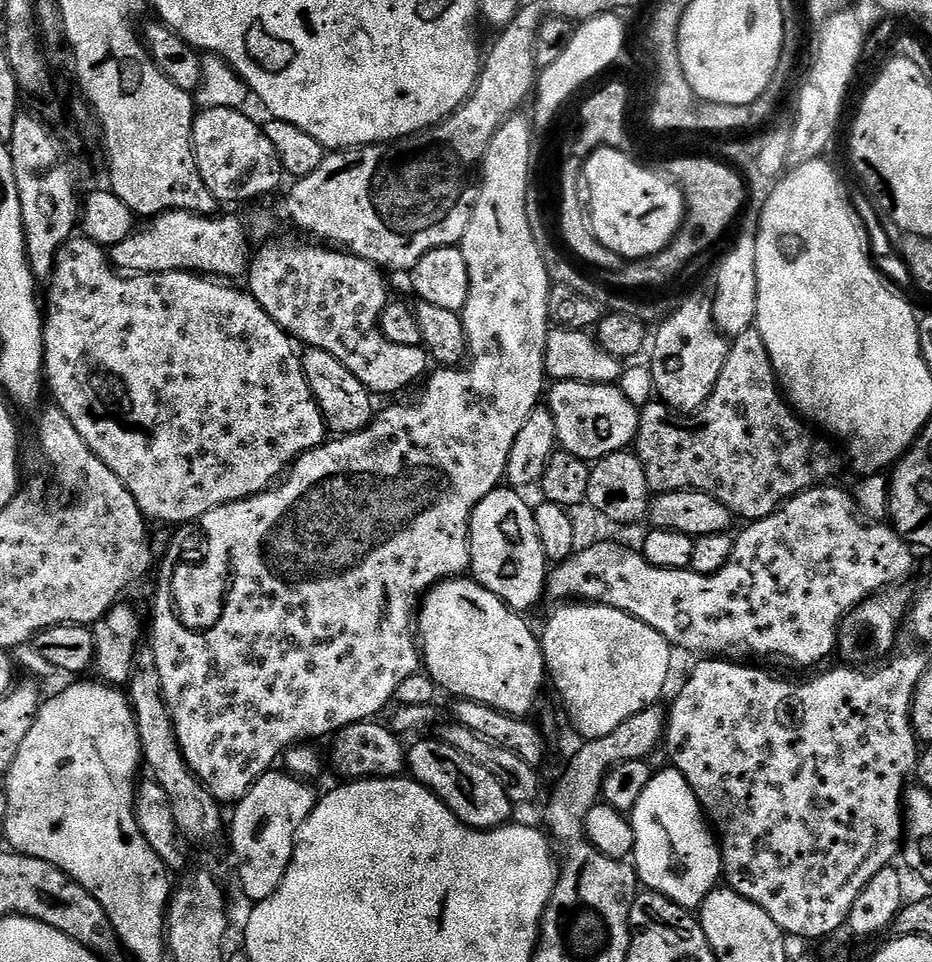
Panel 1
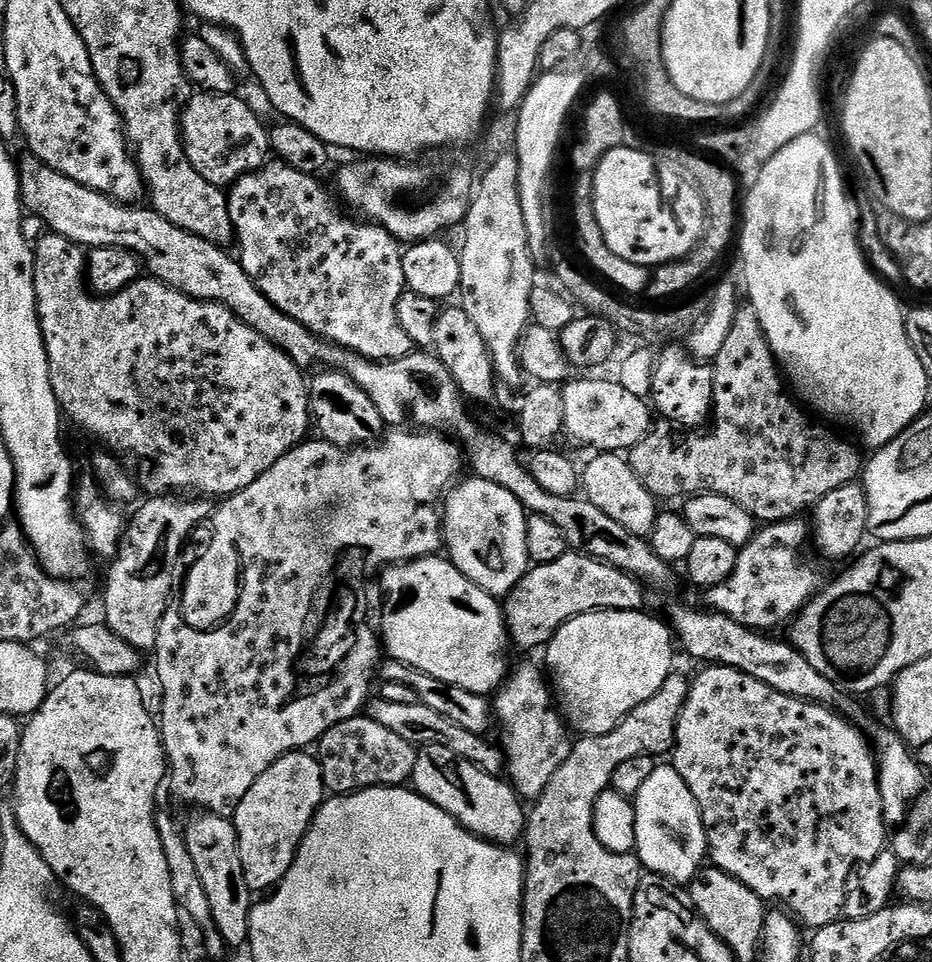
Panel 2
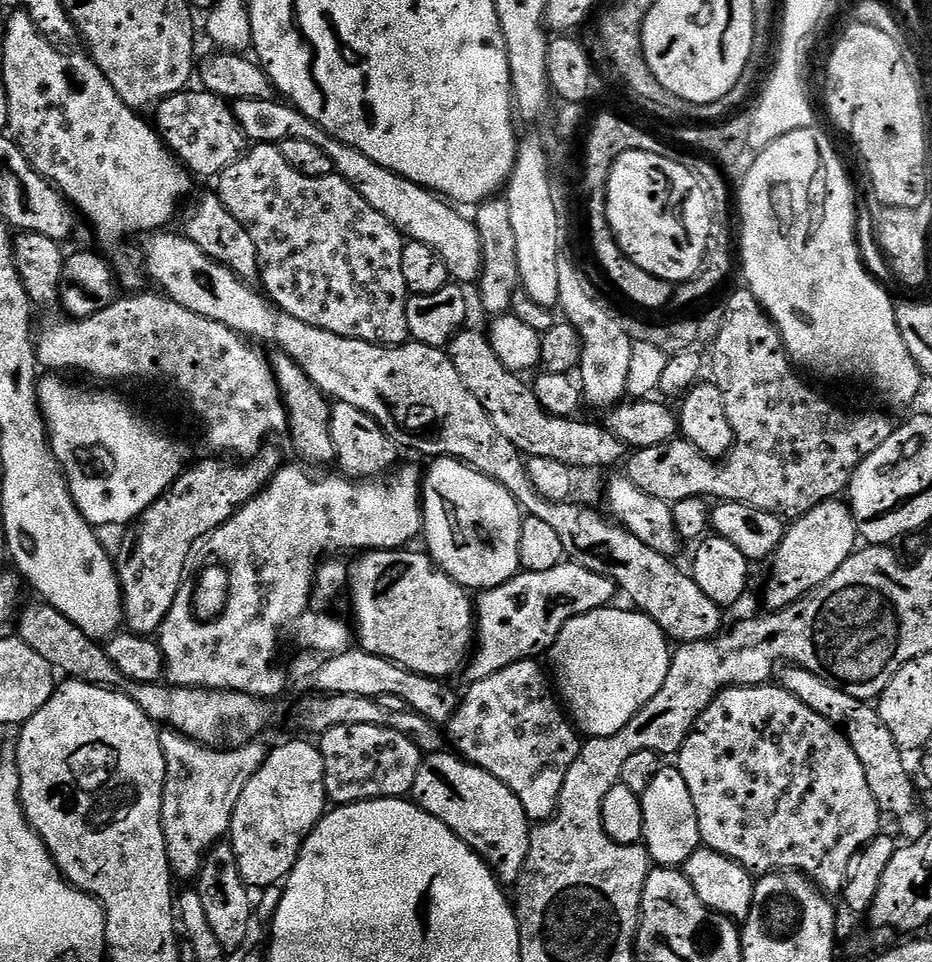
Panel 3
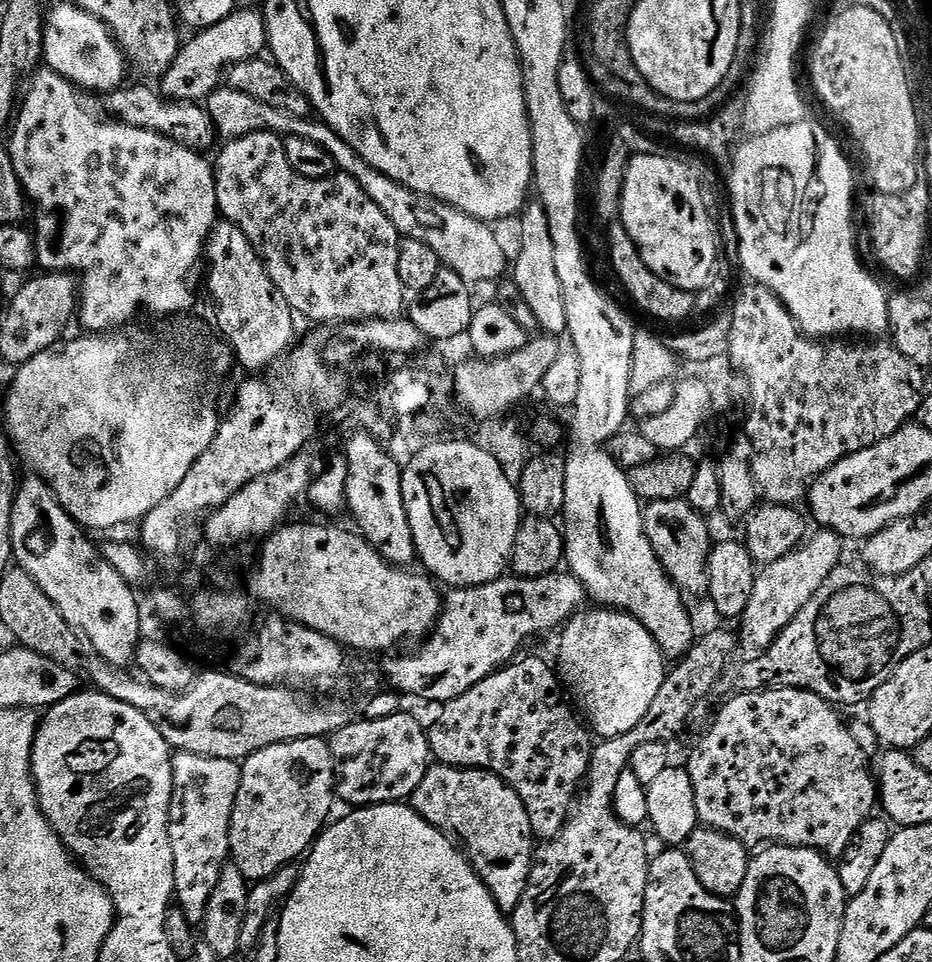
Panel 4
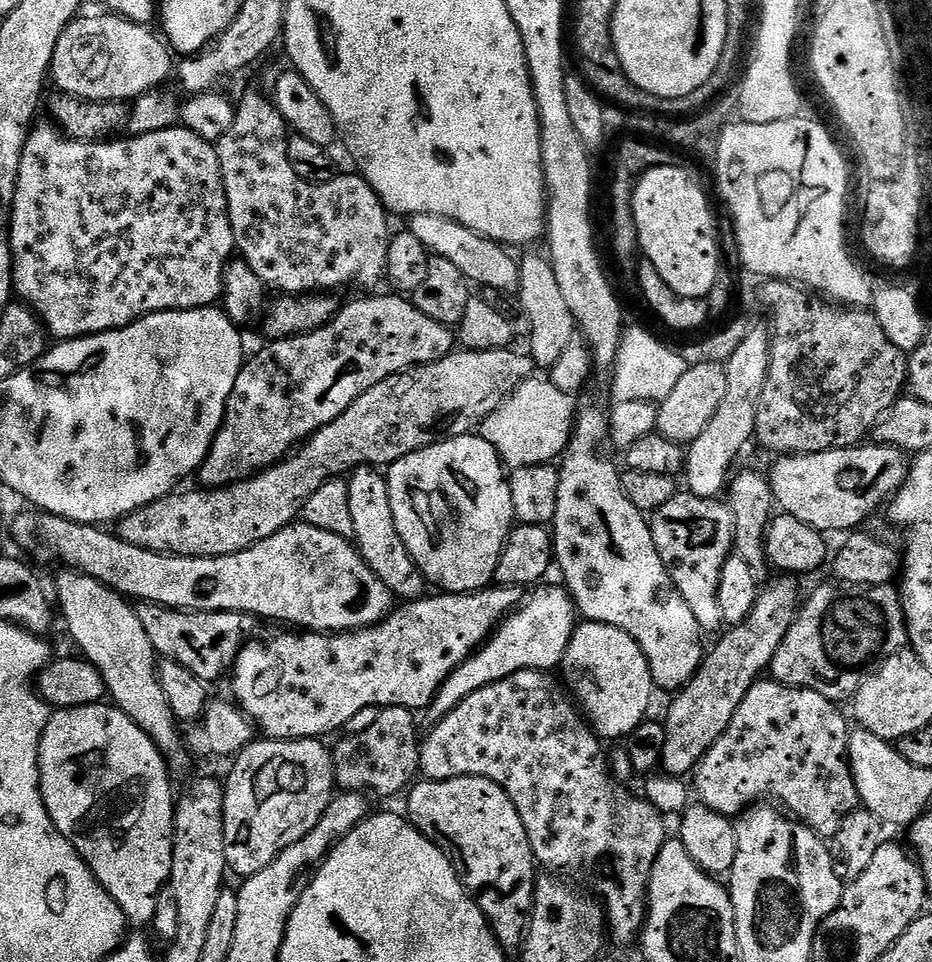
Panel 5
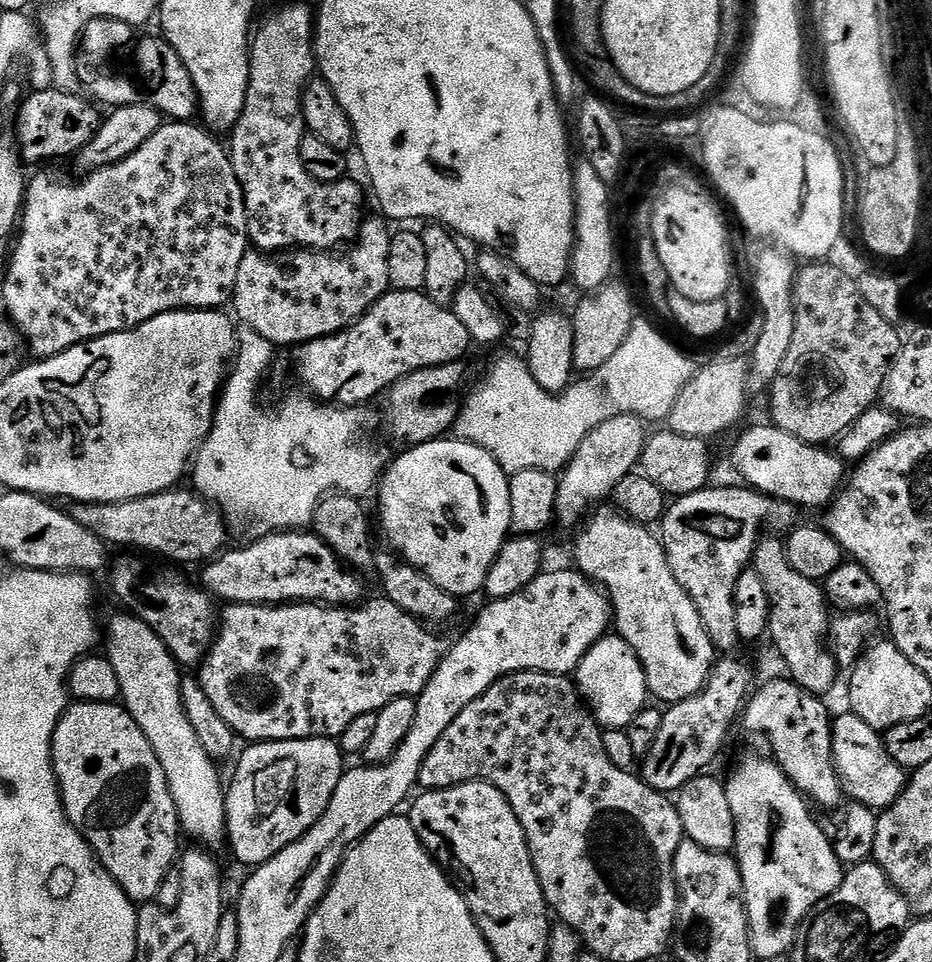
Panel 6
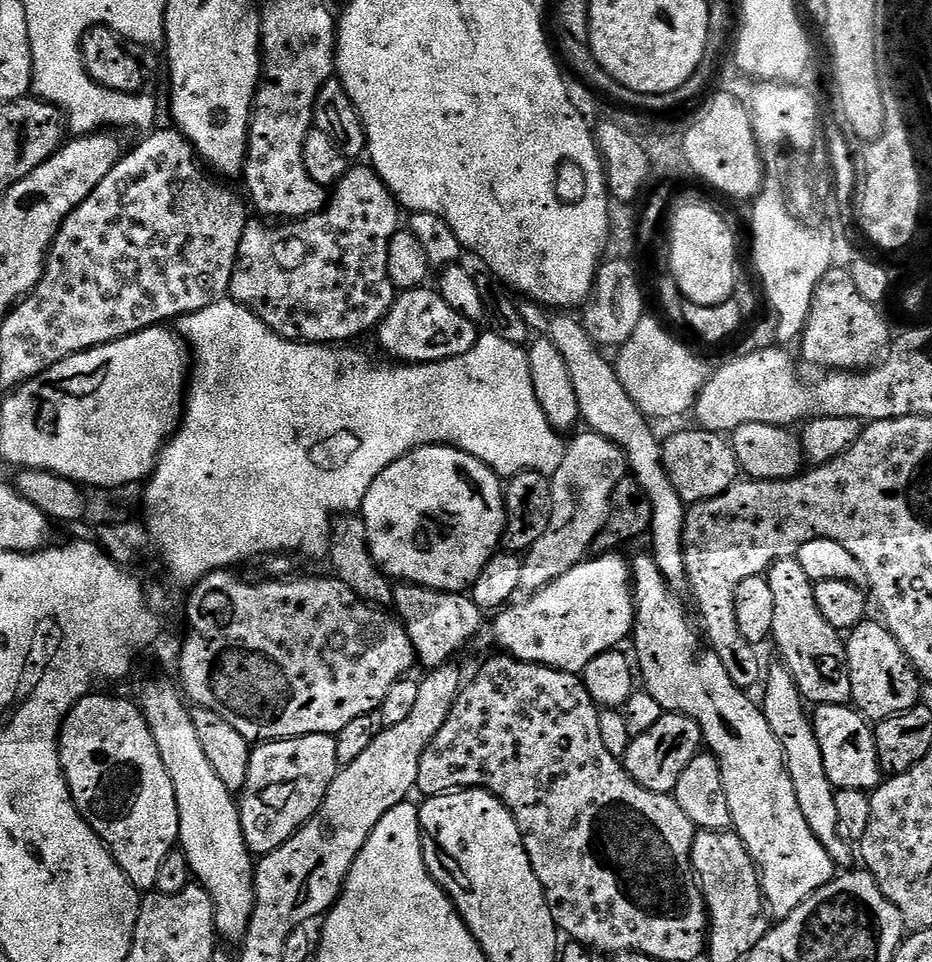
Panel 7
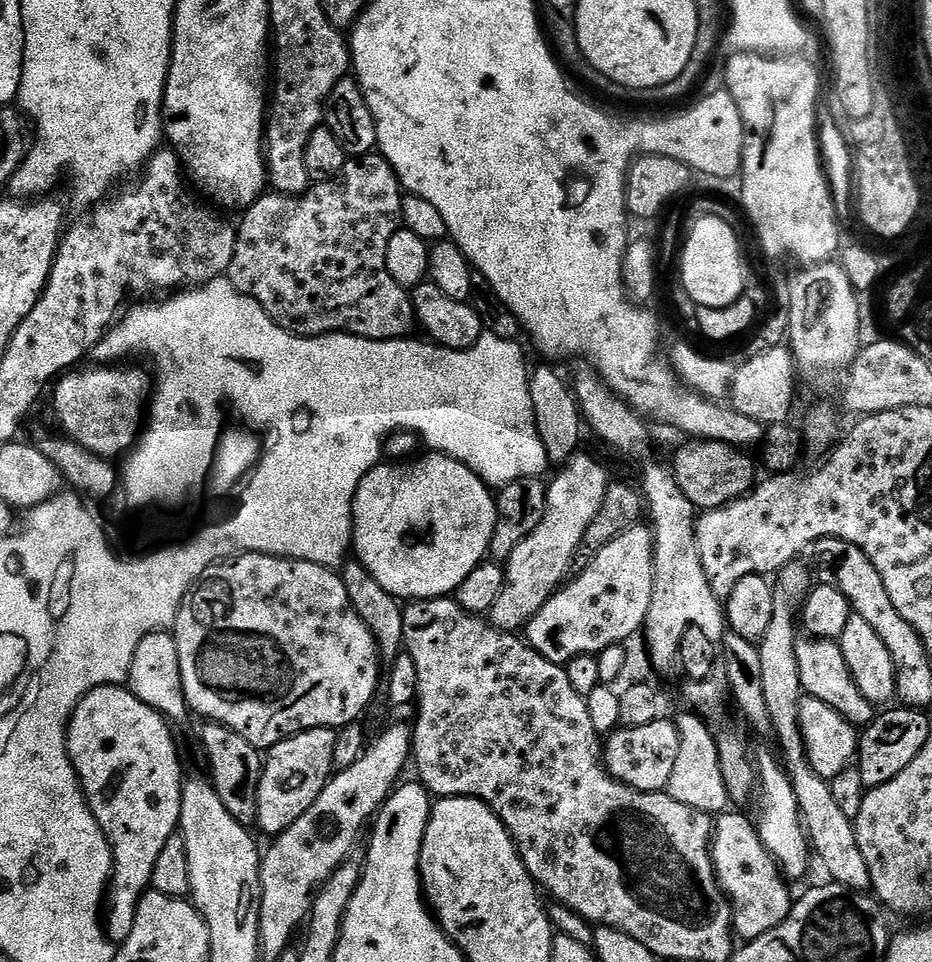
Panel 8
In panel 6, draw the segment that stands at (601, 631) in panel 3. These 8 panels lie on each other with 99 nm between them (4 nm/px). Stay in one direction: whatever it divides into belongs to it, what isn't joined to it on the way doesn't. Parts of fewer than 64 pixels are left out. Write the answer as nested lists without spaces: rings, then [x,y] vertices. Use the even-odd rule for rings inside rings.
[[[615,634],[603,636],[592,649],[582,658],[574,673],[574,683],[592,717],[596,719],[601,729],[627,729],[630,722],[634,722],[636,715],[649,703],[650,693],[646,674],[642,670],[642,662],[638,662],[638,654],[630,650],[624,639]]]

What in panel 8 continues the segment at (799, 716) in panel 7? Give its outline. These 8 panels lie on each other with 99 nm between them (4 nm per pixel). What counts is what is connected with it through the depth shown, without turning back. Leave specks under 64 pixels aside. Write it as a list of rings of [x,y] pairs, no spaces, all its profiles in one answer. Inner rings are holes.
[[[800,563],[783,565],[778,572],[780,581],[778,579],[775,581],[772,590],[774,618],[770,618],[770,627],[758,642],[762,658],[762,694],[766,698],[766,710],[770,713],[774,740],[780,743],[779,755],[782,757],[782,766],[794,786],[794,794],[800,807],[800,819],[815,859],[817,856],[821,866],[828,871],[829,881],[853,888],[856,892],[863,892],[871,889],[872,883],[866,858],[862,858],[862,850],[858,850],[856,825],[853,820],[846,818],[846,814],[842,814],[842,809],[835,804],[831,783],[814,774],[814,766],[810,766],[810,758],[806,754],[806,746],[798,722],[798,706],[802,689],[798,674],[796,628],[798,632],[800,610],[804,607],[804,600],[814,584],[814,576],[809,565]]]

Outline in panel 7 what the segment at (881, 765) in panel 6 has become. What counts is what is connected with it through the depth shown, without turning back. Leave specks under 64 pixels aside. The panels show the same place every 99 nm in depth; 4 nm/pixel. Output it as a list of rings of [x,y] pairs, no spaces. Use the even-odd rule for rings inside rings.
[[[818,704],[810,719],[818,746],[822,746],[822,762],[826,762],[826,774],[833,788],[871,793],[880,787],[882,773],[876,749],[876,733],[873,725],[855,707],[848,704]]]

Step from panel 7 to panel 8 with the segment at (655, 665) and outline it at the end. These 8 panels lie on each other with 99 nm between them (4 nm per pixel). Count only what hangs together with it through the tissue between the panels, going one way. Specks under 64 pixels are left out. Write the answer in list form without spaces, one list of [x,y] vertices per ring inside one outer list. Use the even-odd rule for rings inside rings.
[[[764,752],[754,760],[754,768],[758,773],[758,800],[760,796],[760,813],[755,813],[754,823],[760,831],[766,850],[780,865],[781,872],[789,881],[800,880],[808,872],[808,856],[810,860],[810,845],[800,819],[800,807],[794,794],[794,786],[788,773],[782,767],[781,761],[775,755]]]

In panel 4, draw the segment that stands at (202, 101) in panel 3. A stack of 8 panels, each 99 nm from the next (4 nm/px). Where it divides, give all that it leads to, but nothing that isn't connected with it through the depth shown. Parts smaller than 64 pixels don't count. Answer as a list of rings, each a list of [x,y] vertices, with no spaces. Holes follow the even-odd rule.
[[[144,84],[128,87],[121,86],[115,92],[107,93],[102,100],[105,113],[119,123],[157,132],[174,142],[197,150],[208,150],[208,147],[218,140],[212,116],[203,103],[185,104],[183,100],[169,100],[163,92],[155,87],[147,88]]]

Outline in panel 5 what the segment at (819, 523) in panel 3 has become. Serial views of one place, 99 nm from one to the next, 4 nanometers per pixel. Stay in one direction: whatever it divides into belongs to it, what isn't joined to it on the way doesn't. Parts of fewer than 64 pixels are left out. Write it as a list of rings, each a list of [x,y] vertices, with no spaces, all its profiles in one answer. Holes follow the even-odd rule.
[[[776,578],[772,585],[765,587],[760,596],[754,602],[754,610],[742,621],[741,624],[733,624],[723,633],[724,637],[716,645],[707,649],[704,661],[696,672],[696,677],[679,689],[676,701],[668,708],[668,720],[663,721],[666,730],[666,750],[662,752],[662,768],[669,776],[684,778],[695,773],[700,767],[700,760],[722,738],[726,726],[730,726],[730,718],[734,718],[734,710],[742,706],[742,698],[752,688],[757,680],[761,679],[771,669],[774,654],[778,654],[778,646],[786,638],[792,623],[798,615],[798,605],[801,603],[800,588],[792,578]]]

